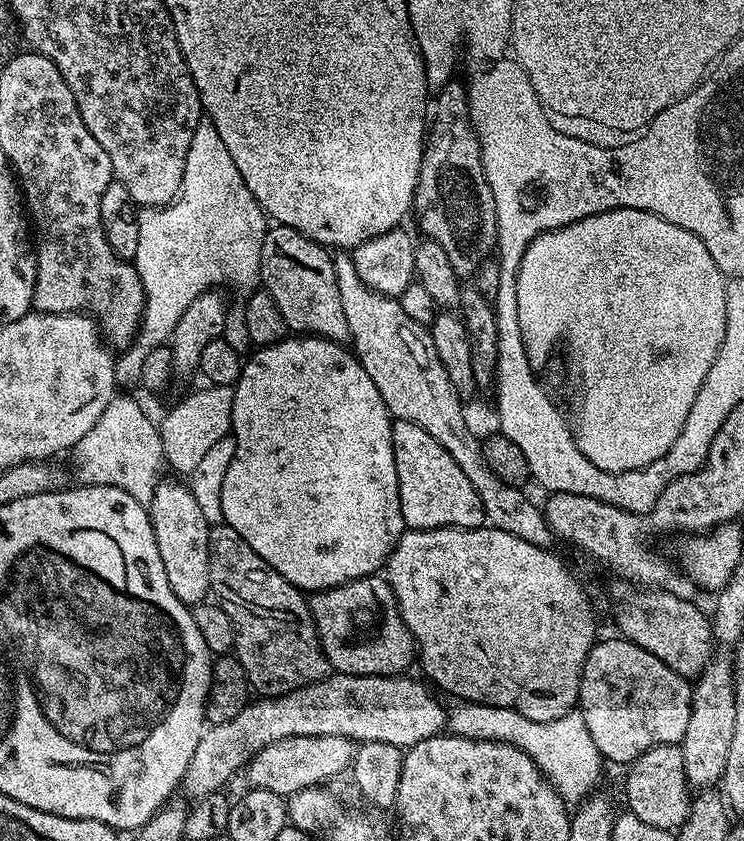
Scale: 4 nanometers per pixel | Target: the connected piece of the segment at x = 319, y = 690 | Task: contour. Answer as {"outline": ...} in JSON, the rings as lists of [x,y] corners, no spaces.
{"outline":[[[336,672],[287,696],[253,699],[242,714],[230,718],[230,722],[205,727],[194,758],[190,758],[190,766],[186,766],[182,792],[189,796],[189,801],[195,802],[206,794],[221,791],[223,784],[239,768],[241,771],[258,750],[291,736],[344,736],[360,744],[390,742],[390,746],[407,750],[426,738],[441,735],[448,723],[446,708],[436,701],[437,693],[427,683],[419,684],[410,677],[408,674],[355,676]]]}

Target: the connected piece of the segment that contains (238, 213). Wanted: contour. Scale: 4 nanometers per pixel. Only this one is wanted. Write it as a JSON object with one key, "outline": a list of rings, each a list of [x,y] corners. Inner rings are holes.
{"outline":[[[201,119],[186,154],[186,170],[180,193],[163,208],[140,208],[138,212],[138,254],[135,266],[142,278],[144,317],[136,339],[119,353],[114,366],[116,387],[140,388],[142,366],[150,350],[167,345],[178,318],[198,294],[219,289],[219,284],[248,288],[260,279],[262,242],[270,221],[258,206],[250,186],[242,182],[230,150],[226,150],[212,121]]]}

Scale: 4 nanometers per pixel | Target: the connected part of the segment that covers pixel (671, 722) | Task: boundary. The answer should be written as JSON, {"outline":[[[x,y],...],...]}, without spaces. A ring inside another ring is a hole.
{"outline":[[[600,638],[593,644],[580,675],[578,710],[582,718],[586,718],[586,730],[590,730],[590,738],[594,738],[594,746],[598,746],[601,757],[605,761],[613,760],[616,764],[628,766],[654,746],[679,744],[690,723],[693,685],[670,670],[666,662],[650,654],[650,650],[642,650],[642,646],[623,638],[615,639]]]}

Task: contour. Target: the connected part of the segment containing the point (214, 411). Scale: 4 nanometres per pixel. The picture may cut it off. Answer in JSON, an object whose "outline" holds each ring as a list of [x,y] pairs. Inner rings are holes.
{"outline":[[[209,385],[205,389],[203,394],[194,392],[188,395],[158,424],[165,465],[178,476],[190,476],[211,446],[231,433],[235,389],[231,385]]]}

